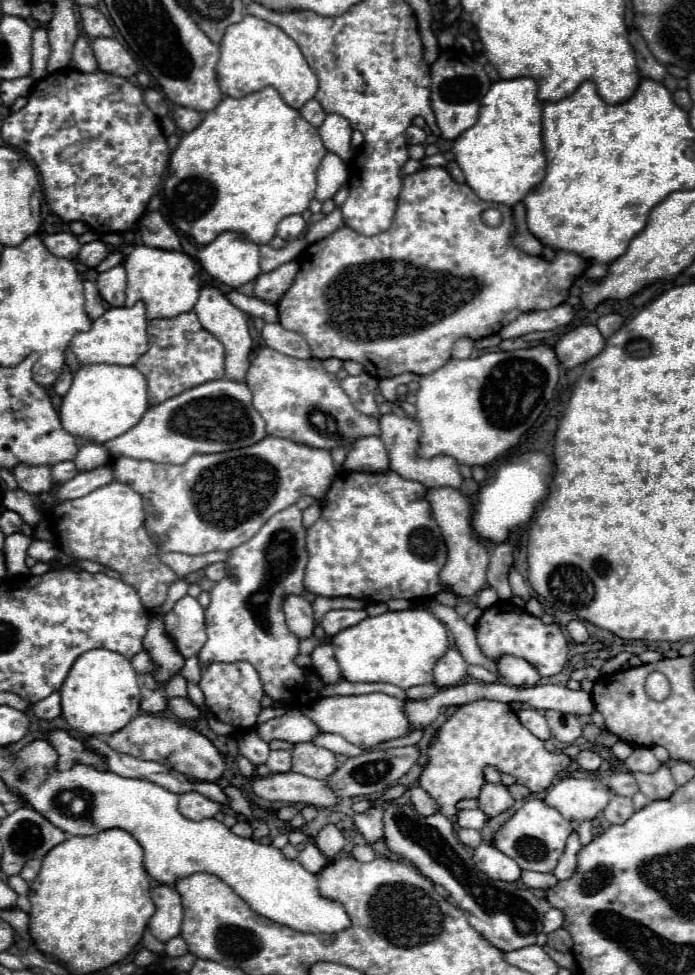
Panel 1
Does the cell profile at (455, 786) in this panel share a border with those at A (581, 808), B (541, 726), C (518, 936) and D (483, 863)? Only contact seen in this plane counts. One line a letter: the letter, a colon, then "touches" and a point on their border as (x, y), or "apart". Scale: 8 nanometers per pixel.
A: touches (552, 784)
B: touches (528, 729)
C: touches (446, 815)
D: apart

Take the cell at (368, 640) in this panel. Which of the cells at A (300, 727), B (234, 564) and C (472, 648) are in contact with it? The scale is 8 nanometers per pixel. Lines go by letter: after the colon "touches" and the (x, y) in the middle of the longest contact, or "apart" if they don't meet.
A: apart
B: touches (373, 682)
C: touches (442, 623)

